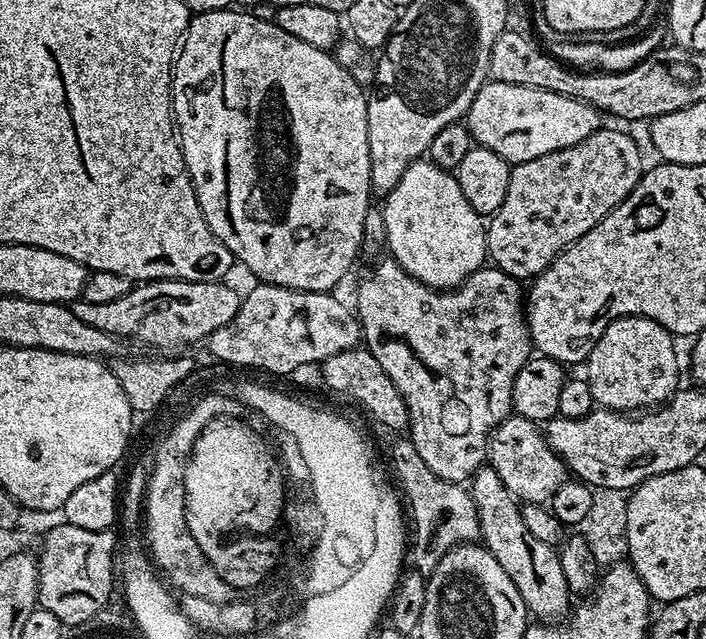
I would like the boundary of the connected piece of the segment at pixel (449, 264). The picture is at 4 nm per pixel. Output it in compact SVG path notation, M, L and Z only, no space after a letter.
M428 158L416 160L404 171L398 186L387 192L383 200L387 251L391 259L396 260L398 266L402 266L402 270L418 282L437 290L455 290L470 274L485 267L489 259L485 221L474 210L474 206L466 202L466 194L462 194L462 186L451 171L439 168Z

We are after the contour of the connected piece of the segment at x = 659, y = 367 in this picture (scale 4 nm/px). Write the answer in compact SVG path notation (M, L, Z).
M622 316L612 320L594 346L585 363L585 380L588 381L593 403L616 412L636 412L667 403L679 389L680 366L674 346L675 339L660 323L645 316Z

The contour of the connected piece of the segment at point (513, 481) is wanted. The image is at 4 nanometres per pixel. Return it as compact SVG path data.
M511 415L507 420L503 420L488 438L488 459L487 463L501 476L502 482L517 501L530 504L543 505L551 501L552 496L566 481L566 469L560 457L550 445L548 445L545 433L540 432L535 423L518 415Z

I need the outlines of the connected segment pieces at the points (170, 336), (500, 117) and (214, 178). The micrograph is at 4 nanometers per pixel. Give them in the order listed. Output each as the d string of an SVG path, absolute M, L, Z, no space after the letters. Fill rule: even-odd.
M150 280L129 287L128 292L122 298L114 298L114 302L94 304L81 298L71 305L71 310L86 322L86 326L94 326L94 330L104 336L129 336L152 348L184 350L187 344L207 341L214 330L226 326L226 322L238 314L241 299L241 293L236 293L228 282L207 284L189 280Z
M489 79L478 90L469 108L466 125L471 139L479 147L494 150L494 154L514 165L542 158L542 154L554 154L554 150L566 150L590 138L590 134L602 126L600 119L600 109L581 100L554 94L550 90Z
M248 10L232 11L195 13L188 21L188 31L182 37L172 69L174 127L200 209L212 233L232 251L239 263L241 260L257 276L257 281L293 288L299 292L331 293L332 287L351 270L360 248L362 252L366 214L374 199L370 178L370 142L364 144L364 136L296 136L296 132L292 132L292 112L288 112L288 100L284 100L284 92L356 92L361 84L336 61L331 51L318 49L312 52L314 46L286 34L271 19L259 20L256 17L259 15Z

